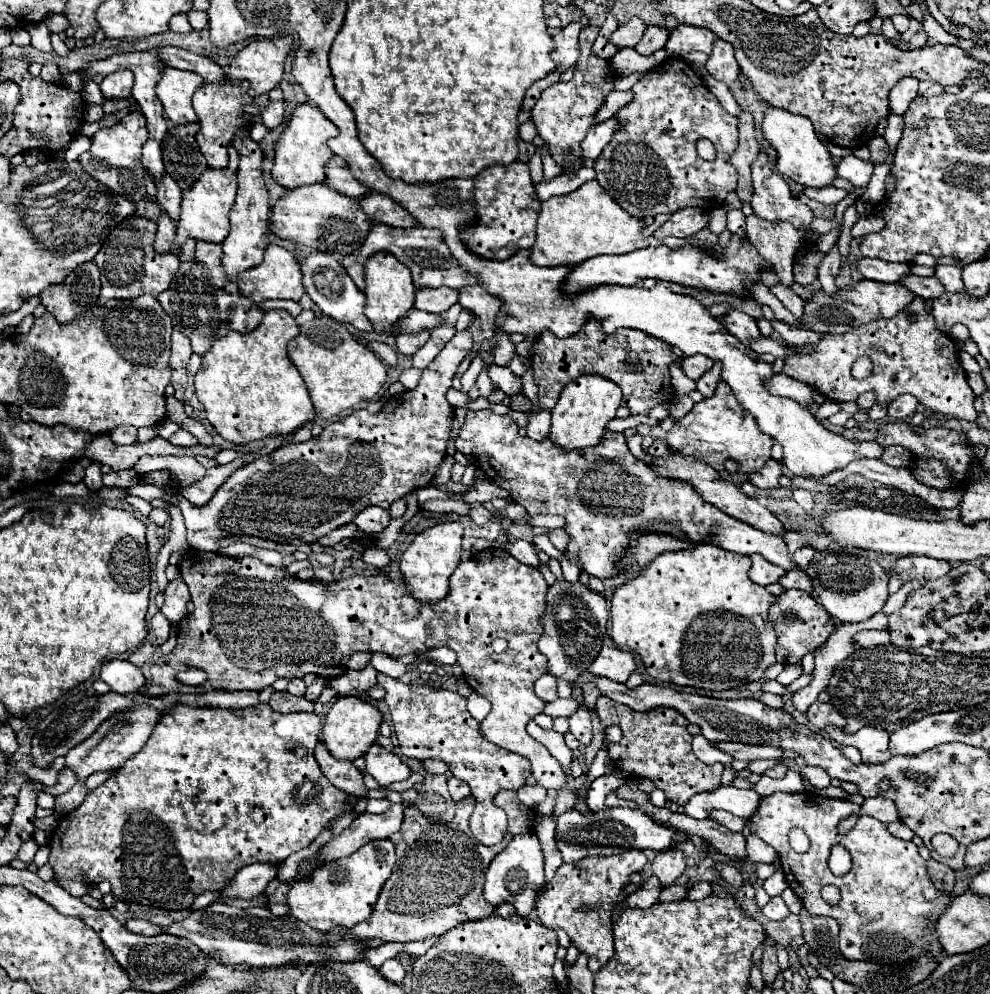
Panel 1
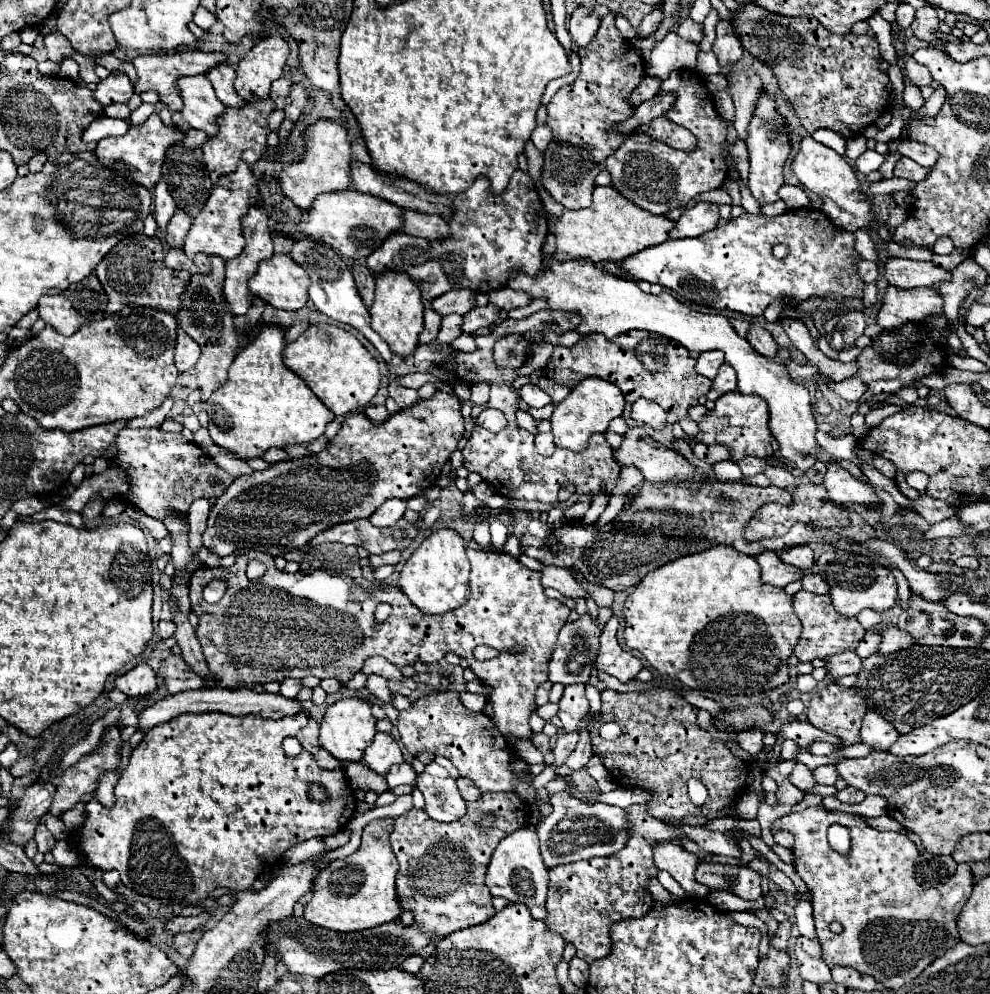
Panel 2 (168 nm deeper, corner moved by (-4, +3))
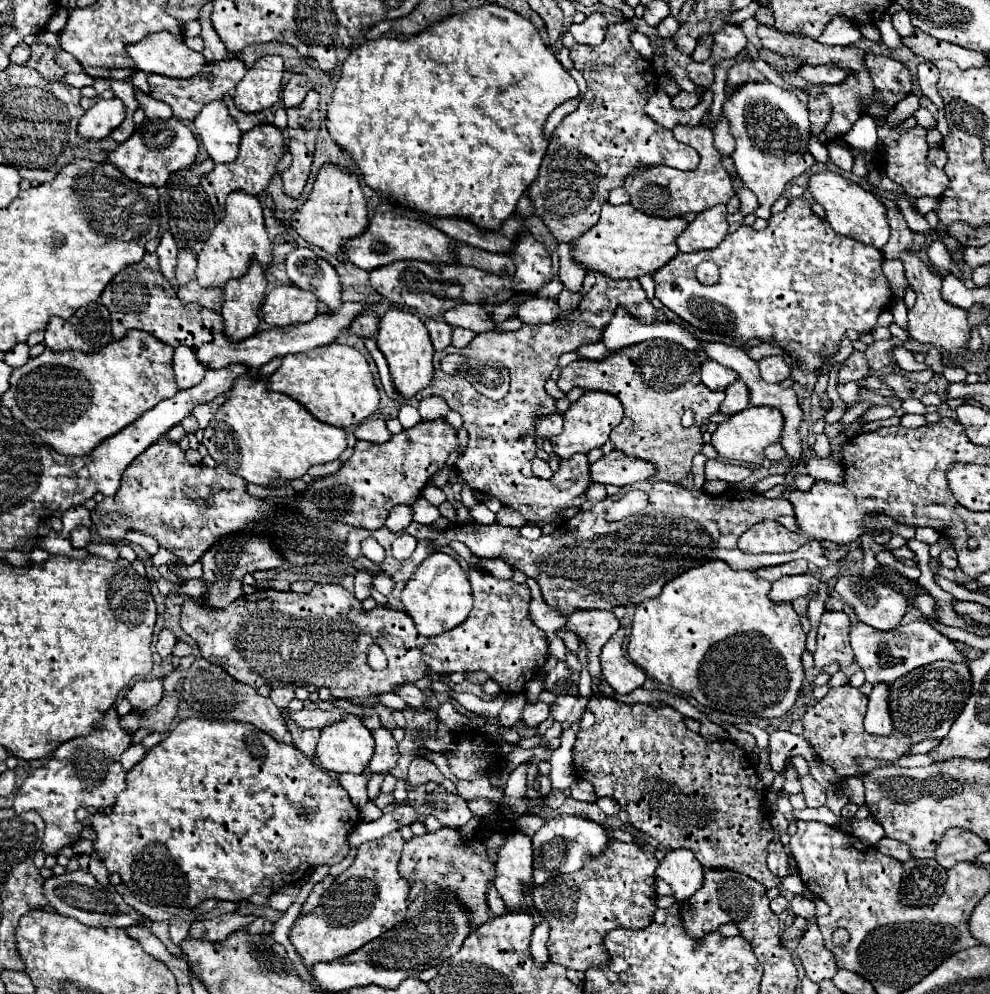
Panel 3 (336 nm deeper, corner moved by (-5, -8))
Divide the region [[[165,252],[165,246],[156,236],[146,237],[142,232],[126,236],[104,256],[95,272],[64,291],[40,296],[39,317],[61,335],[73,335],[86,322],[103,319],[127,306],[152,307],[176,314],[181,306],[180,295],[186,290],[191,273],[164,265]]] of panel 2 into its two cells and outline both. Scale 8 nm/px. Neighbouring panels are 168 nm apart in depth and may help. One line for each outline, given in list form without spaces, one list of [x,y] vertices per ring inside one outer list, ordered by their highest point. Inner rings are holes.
[[[142,232],[128,235],[112,247],[95,267],[95,275],[107,295],[108,315],[117,313],[127,306],[152,307],[176,314],[181,306],[180,295],[186,290],[191,273],[164,265],[165,252],[166,248],[158,237],[146,237]]]
[[[95,272],[84,277],[82,281],[73,283],[64,291],[44,294],[40,296],[37,306],[39,317],[48,325],[52,326],[61,335],[73,335],[81,325],[89,321],[96,321],[107,316],[106,307],[108,306],[107,295],[100,280]]]

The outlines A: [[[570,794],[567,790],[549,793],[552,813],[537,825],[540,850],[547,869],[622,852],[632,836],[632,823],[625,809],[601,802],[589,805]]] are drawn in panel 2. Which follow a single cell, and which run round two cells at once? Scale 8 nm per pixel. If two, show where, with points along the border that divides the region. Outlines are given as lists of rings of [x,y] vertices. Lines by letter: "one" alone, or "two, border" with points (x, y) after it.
A: one

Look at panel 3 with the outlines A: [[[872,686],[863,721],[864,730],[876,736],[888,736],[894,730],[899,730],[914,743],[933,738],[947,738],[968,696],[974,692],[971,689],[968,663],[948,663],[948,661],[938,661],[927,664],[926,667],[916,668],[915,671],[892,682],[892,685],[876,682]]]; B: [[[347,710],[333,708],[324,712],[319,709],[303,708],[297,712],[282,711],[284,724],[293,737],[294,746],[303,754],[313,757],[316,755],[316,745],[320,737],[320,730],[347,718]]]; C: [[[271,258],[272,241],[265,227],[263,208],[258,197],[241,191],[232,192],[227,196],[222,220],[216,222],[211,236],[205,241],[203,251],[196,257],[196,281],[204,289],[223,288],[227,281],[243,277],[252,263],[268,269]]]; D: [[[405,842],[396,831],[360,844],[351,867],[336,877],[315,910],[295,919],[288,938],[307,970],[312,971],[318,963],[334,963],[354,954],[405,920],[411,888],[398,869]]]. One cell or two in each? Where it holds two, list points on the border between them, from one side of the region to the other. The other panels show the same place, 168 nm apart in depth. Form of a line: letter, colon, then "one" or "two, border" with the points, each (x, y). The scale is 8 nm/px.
A: two, border (890, 685), (889, 713), (894, 729)
B: two, border (285, 718), (290, 718), (303, 727), (317, 728), (319, 730)
C: one
D: one

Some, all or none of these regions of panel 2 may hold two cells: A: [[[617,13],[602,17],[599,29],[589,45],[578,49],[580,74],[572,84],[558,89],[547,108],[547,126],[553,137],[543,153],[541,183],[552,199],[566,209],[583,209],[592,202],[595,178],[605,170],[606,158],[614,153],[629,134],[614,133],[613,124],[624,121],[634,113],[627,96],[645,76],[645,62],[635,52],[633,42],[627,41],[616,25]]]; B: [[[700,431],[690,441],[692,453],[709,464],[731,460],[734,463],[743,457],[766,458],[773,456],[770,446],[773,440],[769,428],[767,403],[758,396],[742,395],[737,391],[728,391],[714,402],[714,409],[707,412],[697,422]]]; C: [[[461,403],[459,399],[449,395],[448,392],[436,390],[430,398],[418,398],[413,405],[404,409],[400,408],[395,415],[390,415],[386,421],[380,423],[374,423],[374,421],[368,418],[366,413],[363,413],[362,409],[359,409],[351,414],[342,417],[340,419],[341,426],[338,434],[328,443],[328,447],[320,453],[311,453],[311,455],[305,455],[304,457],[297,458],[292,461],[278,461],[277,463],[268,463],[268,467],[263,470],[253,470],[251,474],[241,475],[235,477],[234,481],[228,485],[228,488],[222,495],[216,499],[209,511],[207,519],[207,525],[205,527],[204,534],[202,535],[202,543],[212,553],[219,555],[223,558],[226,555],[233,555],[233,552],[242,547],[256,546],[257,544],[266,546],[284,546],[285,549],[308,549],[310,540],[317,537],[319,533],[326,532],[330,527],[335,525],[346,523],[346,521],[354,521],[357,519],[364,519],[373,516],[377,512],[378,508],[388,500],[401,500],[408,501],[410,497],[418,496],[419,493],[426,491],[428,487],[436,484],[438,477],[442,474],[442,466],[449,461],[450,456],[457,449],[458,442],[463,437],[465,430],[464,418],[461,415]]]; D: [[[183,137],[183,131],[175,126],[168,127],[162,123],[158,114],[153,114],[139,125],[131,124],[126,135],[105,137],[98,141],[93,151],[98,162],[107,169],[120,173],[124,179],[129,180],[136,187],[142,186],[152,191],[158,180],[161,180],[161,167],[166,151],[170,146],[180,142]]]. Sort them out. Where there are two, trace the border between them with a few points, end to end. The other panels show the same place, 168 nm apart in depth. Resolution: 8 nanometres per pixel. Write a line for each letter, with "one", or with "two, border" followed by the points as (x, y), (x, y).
A: one
B: two, border (691, 441), (703, 442), (705, 444), (723, 444), (727, 448), (730, 459)
C: one
D: one

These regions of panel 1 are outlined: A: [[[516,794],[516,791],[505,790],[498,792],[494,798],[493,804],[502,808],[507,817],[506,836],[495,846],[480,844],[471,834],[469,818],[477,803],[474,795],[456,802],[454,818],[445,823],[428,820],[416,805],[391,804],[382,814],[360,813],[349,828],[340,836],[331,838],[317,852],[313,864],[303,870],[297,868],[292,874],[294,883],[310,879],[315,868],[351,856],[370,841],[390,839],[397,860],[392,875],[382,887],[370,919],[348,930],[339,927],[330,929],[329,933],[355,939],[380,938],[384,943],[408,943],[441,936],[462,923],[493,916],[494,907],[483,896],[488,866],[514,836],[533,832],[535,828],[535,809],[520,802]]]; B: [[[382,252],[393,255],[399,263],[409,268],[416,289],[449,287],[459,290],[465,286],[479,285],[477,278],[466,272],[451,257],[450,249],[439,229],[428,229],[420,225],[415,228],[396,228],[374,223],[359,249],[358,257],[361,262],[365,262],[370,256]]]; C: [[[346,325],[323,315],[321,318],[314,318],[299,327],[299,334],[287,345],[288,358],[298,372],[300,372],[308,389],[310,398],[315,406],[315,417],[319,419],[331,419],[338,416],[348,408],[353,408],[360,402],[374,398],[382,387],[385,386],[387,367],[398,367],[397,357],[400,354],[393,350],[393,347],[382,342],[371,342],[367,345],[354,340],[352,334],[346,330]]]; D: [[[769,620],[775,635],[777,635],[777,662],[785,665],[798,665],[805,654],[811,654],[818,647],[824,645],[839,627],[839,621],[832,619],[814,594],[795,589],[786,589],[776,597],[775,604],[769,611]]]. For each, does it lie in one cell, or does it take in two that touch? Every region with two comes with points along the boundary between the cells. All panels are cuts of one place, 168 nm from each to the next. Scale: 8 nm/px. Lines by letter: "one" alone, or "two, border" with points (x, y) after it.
A: two, border (404, 805), (401, 825), (389, 838)
B: one
C: two, border (367, 345), (376, 355), (387, 366)
D: one

